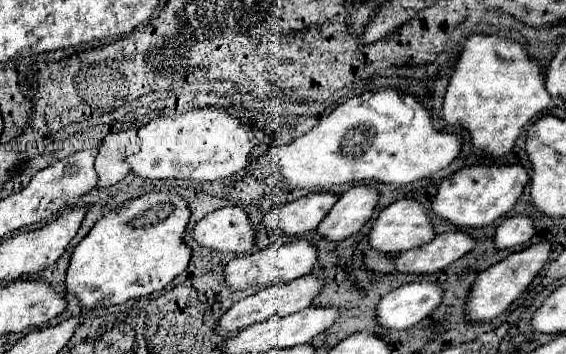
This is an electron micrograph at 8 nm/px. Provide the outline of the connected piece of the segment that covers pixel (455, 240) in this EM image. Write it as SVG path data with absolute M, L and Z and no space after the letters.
M443 233L419 249L397 255L395 267L405 275L435 275L463 257L473 245L475 239L467 233Z

